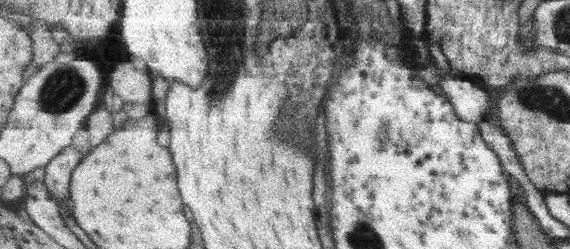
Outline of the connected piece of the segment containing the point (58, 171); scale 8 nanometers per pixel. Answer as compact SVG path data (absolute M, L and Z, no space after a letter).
M71 145L58 154L53 161L44 169L46 175L44 182L52 195L55 195L60 202L70 199L70 184L75 167L82 161L84 156L80 148Z

